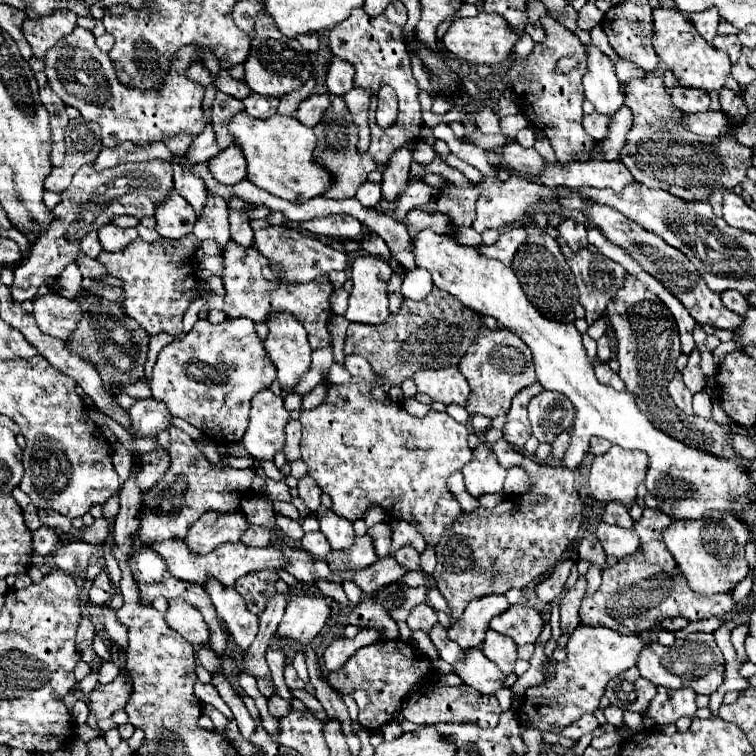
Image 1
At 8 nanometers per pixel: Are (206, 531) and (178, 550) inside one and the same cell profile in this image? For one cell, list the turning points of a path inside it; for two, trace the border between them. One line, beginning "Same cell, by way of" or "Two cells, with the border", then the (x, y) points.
Two cells, with the border (184, 540), (195, 554), (210, 554), (220, 545), (241, 541)

